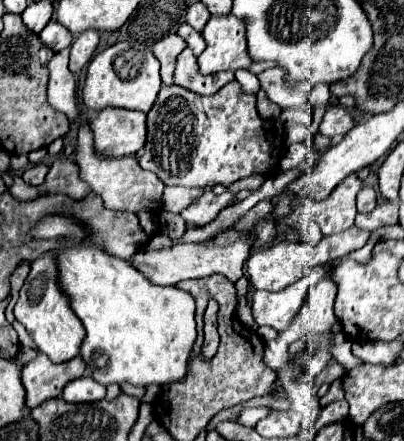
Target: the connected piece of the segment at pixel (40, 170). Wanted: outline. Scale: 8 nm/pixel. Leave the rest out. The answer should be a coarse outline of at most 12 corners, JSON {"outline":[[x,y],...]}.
{"outline":[[37,164],[25,170],[23,180],[29,186],[45,182],[49,166]]}

